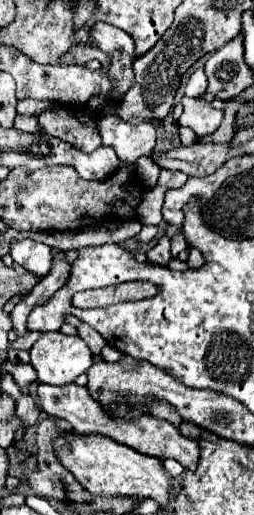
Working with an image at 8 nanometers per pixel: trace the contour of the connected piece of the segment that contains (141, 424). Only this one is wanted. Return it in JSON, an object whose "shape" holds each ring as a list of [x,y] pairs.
{"shape":[[[38,383],[36,389],[40,407],[44,413],[56,417],[56,419],[64,419],[72,425],[74,433],[78,435],[104,435],[114,439],[116,443],[128,445],[144,455],[154,455],[154,457],[164,457],[164,459],[176,459],[184,465],[184,469],[194,469],[196,461],[198,461],[198,443],[192,439],[182,437],[182,433],[178,429],[174,429],[174,425],[164,423],[162,419],[156,419],[152,415],[138,415],[130,421],[112,417],[104,405],[100,405],[88,391],[88,387],[78,387],[74,383],[66,383],[66,385],[46,385],[46,383]]]}

